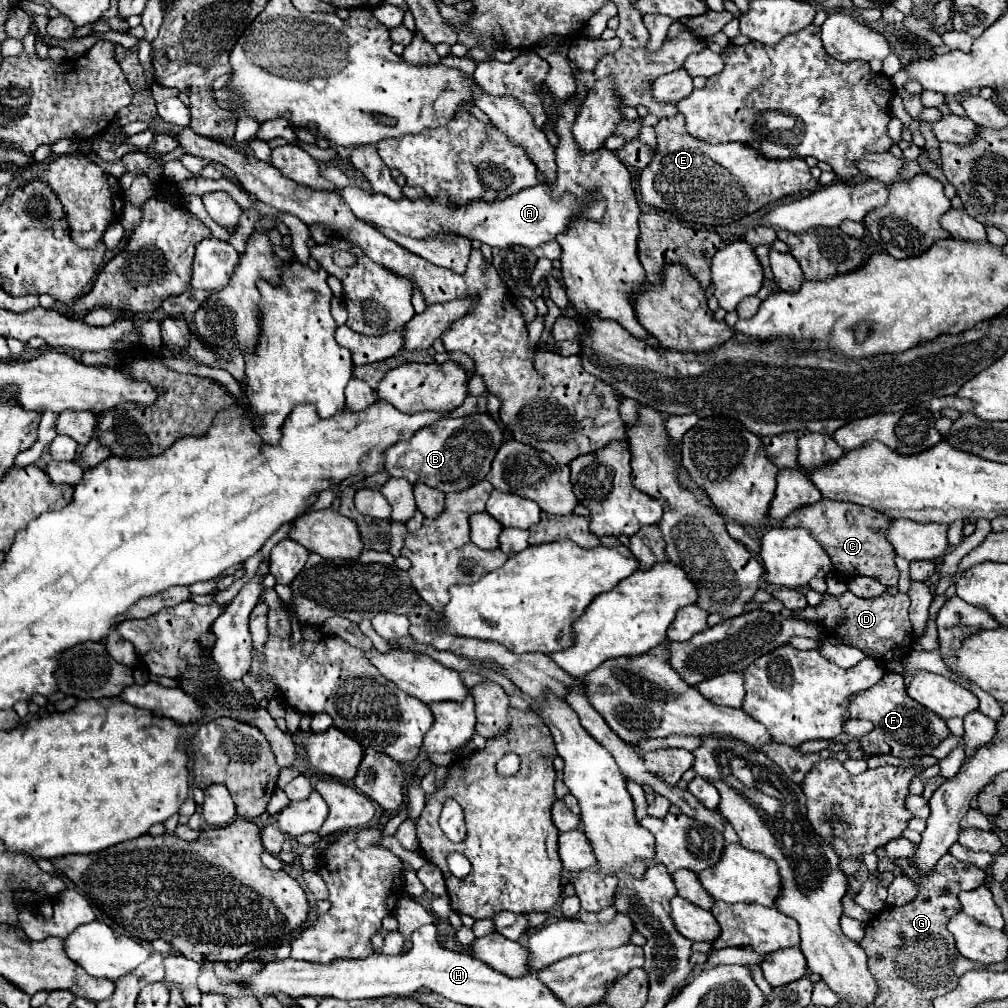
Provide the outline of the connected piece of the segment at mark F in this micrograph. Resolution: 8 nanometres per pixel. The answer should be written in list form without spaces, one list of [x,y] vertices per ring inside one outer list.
[[[885,672],[885,676],[875,686],[871,686],[869,690],[861,690],[855,696],[851,696],[845,716],[849,720],[863,718],[863,720],[873,722],[873,730],[863,738],[863,752],[867,752],[867,754],[893,754],[899,758],[921,758],[921,756],[931,754],[933,748],[937,748],[947,736],[951,736],[947,722],[943,718],[939,718],[937,714],[933,714],[931,710],[927,710],[925,706],[921,706],[919,702],[915,702],[913,698],[907,696],[903,676],[895,674],[895,672]]]

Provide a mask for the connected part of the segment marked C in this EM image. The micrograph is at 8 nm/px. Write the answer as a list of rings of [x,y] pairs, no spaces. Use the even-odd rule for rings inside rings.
[[[821,498],[815,504],[797,508],[781,522],[783,528],[809,528],[815,540],[819,540],[819,544],[831,556],[831,562],[839,574],[873,576],[887,586],[897,586],[899,570],[895,566],[895,550],[883,536],[883,528],[887,528],[887,524],[889,520],[873,508],[863,508],[851,502],[835,502],[829,498]]]

